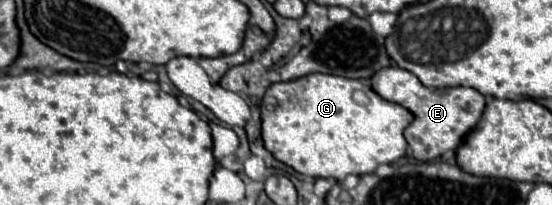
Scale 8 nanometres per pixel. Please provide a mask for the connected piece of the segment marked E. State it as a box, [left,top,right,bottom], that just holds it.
[370,65,486,161]

